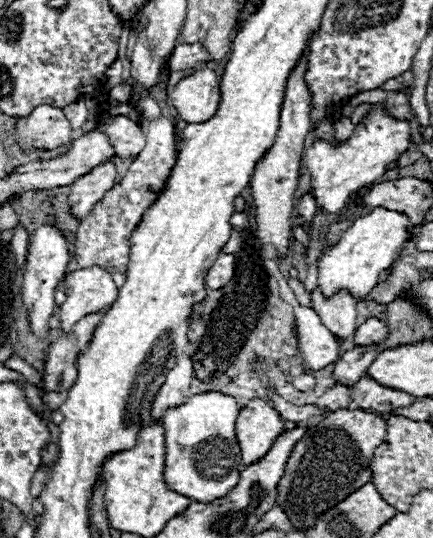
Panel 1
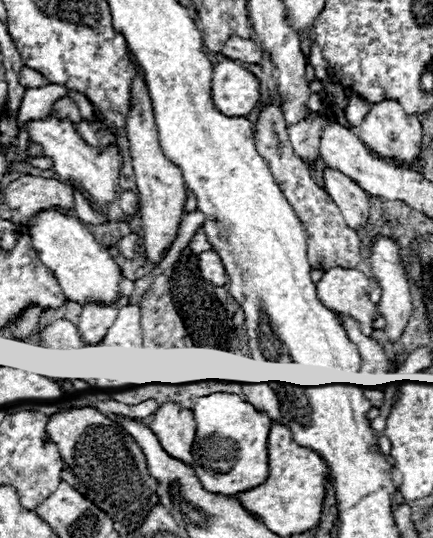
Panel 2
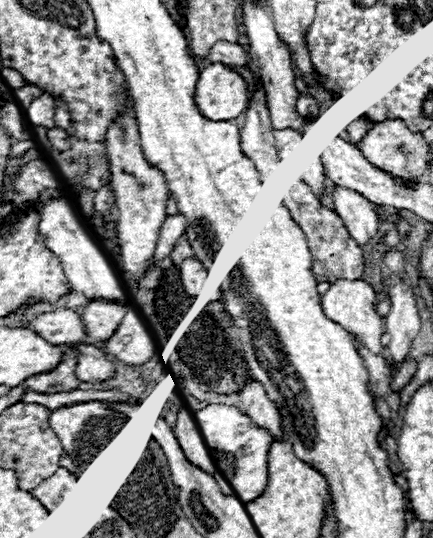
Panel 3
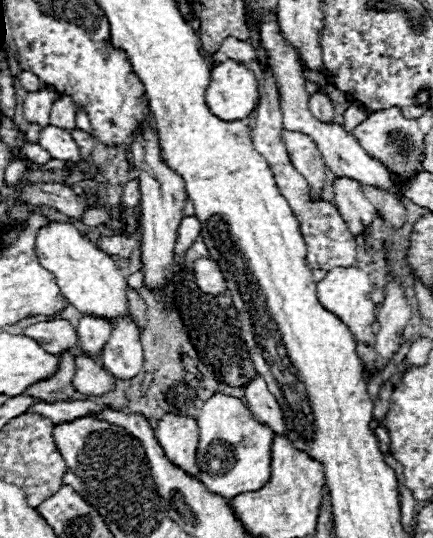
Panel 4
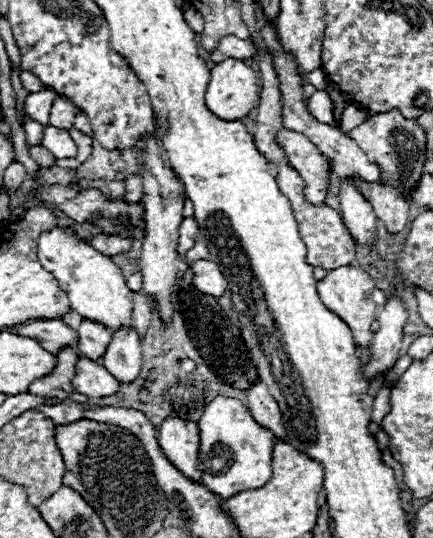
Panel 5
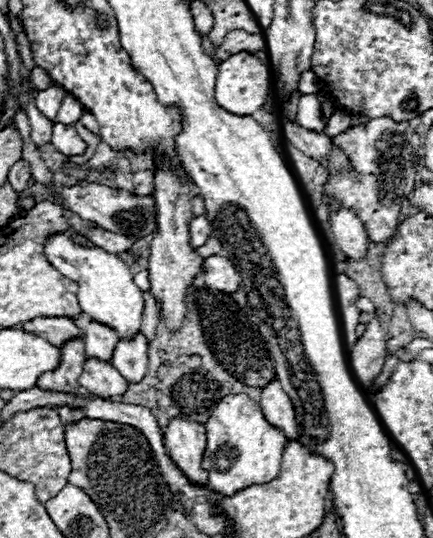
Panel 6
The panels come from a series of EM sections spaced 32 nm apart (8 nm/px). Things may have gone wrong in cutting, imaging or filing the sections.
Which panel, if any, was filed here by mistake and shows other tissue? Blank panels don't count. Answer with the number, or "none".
none

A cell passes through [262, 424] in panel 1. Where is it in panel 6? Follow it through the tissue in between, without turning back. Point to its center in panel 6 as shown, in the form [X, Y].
[184, 439]

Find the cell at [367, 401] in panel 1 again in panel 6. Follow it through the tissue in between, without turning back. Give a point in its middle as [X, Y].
[65, 379]

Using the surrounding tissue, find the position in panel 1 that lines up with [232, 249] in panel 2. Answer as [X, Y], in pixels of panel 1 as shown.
[202, 255]

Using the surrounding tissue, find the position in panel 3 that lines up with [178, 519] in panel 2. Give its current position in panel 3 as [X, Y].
[197, 527]

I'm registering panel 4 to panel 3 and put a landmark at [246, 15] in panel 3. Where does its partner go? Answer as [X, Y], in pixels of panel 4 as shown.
[254, 13]

